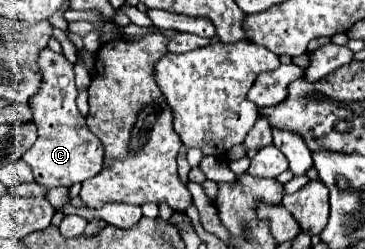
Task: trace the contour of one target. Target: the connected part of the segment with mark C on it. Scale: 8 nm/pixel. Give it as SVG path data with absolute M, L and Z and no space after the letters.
M45 47L37 57L37 67L41 73L41 85L39 91L29 99L29 107L33 111L33 121L39 127L39 139L23 155L23 161L31 165L35 181L41 185L49 185L49 189L83 183L103 167L103 143L87 129L85 117L75 105L77 87L73 65L63 53L55 53Z

